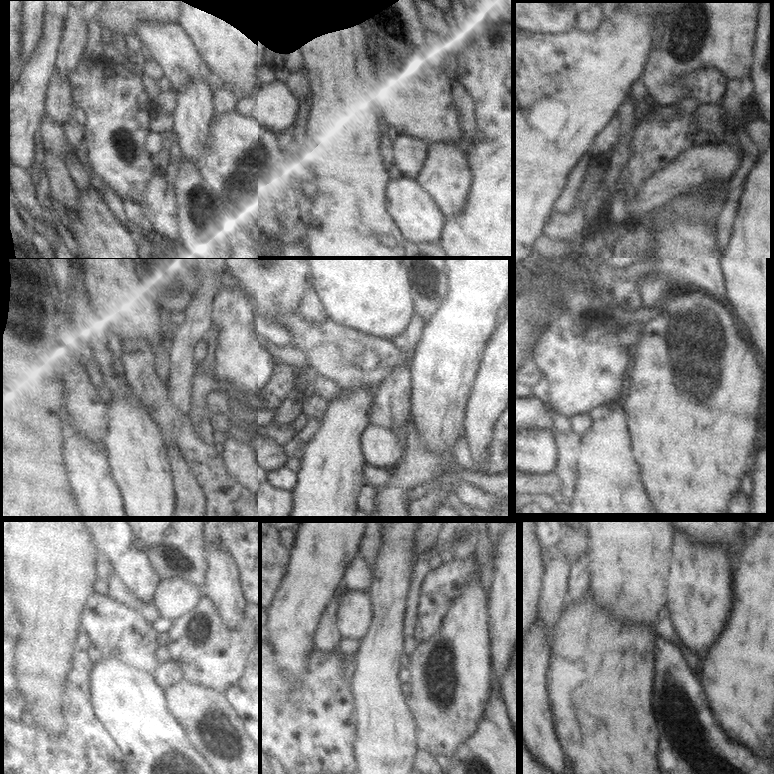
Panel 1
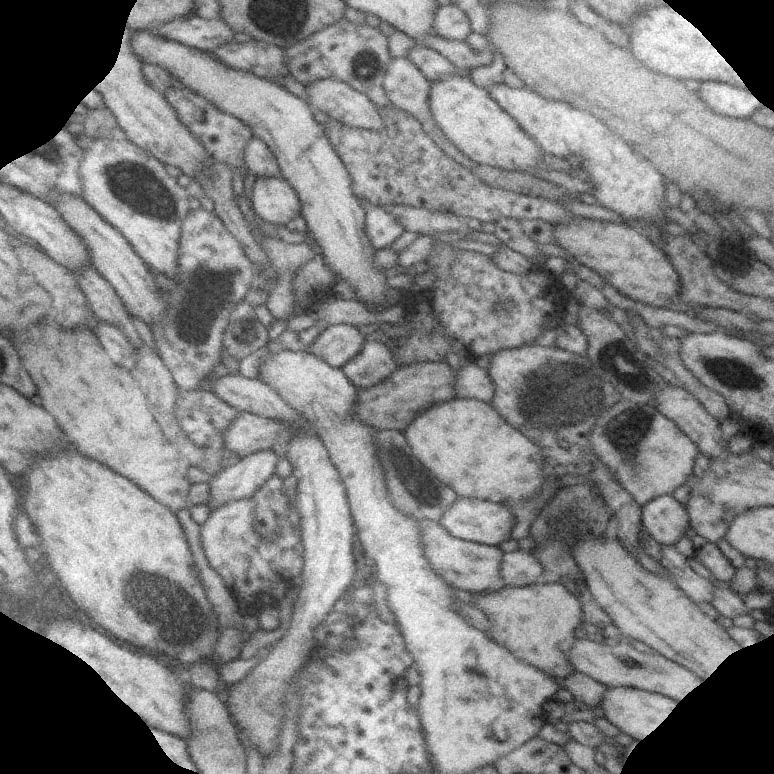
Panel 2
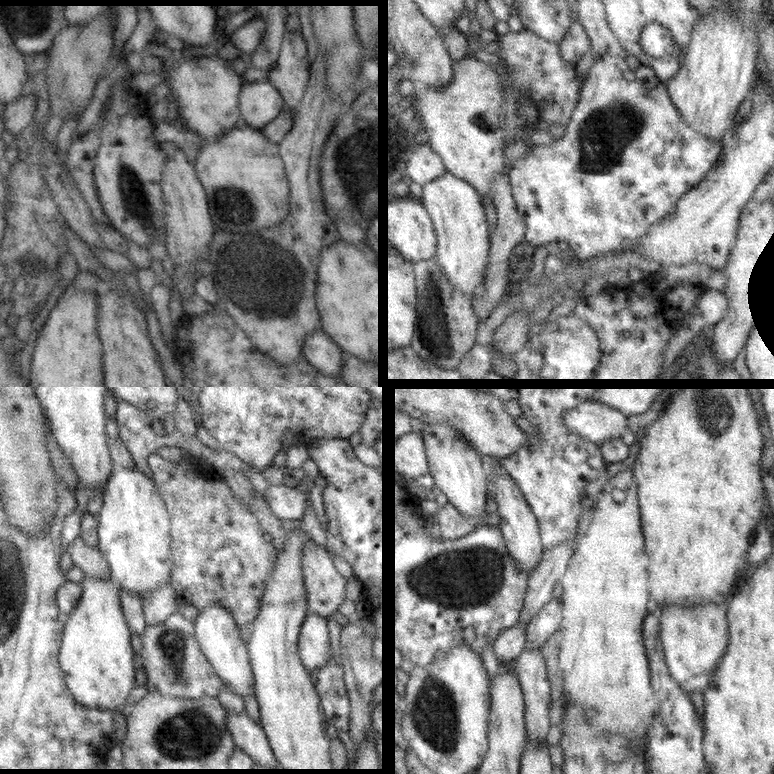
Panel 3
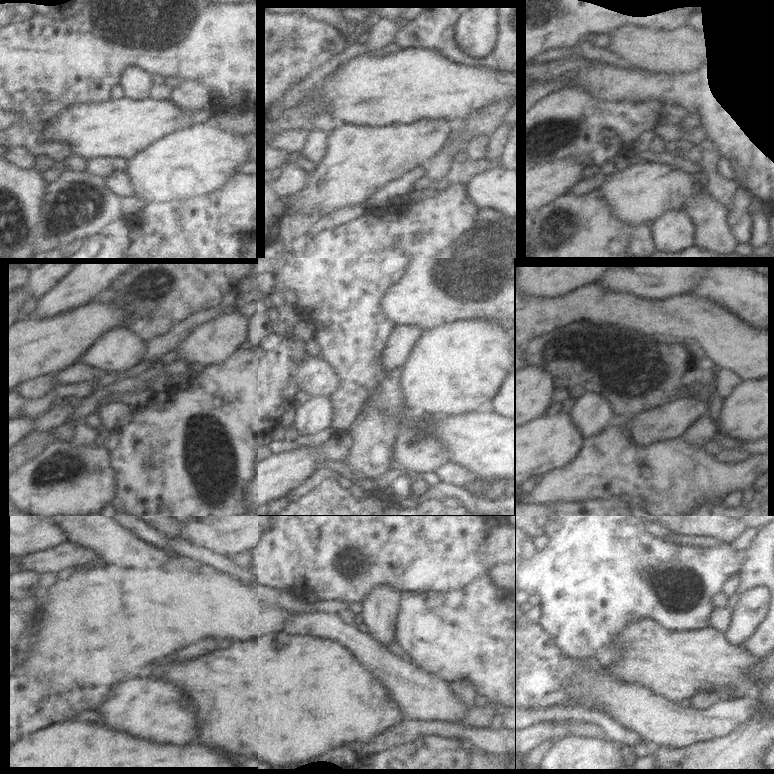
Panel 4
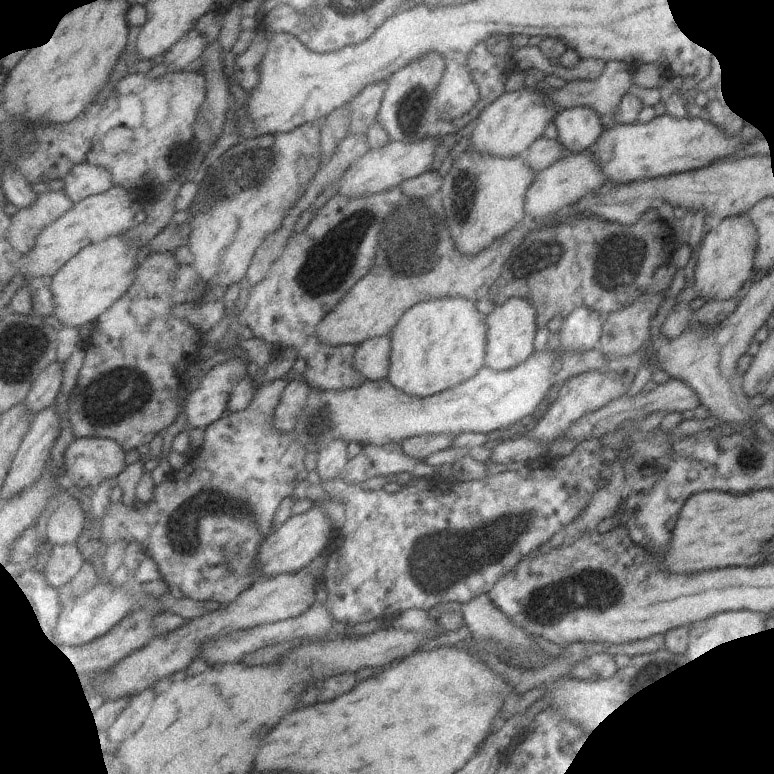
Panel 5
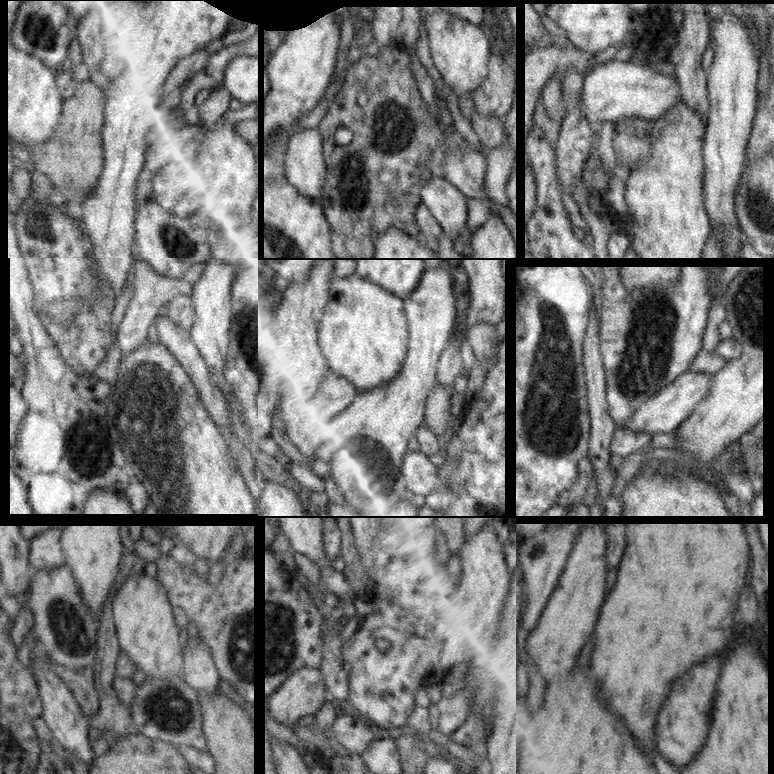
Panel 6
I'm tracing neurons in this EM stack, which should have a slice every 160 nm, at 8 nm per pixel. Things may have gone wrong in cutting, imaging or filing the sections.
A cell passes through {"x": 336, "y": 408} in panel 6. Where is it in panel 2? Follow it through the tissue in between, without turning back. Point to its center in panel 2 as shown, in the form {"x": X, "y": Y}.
{"x": 470, "y": 380}

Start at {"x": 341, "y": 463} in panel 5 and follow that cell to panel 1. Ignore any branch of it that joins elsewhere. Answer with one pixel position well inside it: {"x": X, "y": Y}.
{"x": 381, "y": 447}

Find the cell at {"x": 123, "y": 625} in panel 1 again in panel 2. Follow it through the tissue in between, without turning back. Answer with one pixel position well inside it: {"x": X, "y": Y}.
{"x": 451, "y": 25}

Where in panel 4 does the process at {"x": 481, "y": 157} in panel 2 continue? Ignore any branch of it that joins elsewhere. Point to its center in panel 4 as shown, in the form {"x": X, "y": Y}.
{"x": 192, "y": 163}

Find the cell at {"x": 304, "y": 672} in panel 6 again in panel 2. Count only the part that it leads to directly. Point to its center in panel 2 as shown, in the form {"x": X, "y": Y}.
{"x": 260, "y": 160}

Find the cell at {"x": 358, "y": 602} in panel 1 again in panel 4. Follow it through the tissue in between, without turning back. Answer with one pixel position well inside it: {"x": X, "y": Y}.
{"x": 211, "y": 343}

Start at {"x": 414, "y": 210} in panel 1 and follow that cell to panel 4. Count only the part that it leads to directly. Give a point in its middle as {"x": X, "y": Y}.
{"x": 525, "y": 393}

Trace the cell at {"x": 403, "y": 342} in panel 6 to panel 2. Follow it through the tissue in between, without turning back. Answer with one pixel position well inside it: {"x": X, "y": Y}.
{"x": 474, "y": 452}

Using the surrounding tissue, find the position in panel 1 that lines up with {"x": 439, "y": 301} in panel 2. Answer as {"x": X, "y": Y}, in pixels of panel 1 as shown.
{"x": 286, "y": 412}

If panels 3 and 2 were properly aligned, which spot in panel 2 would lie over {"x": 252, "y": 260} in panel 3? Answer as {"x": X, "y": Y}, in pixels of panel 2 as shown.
{"x": 569, "y": 397}

